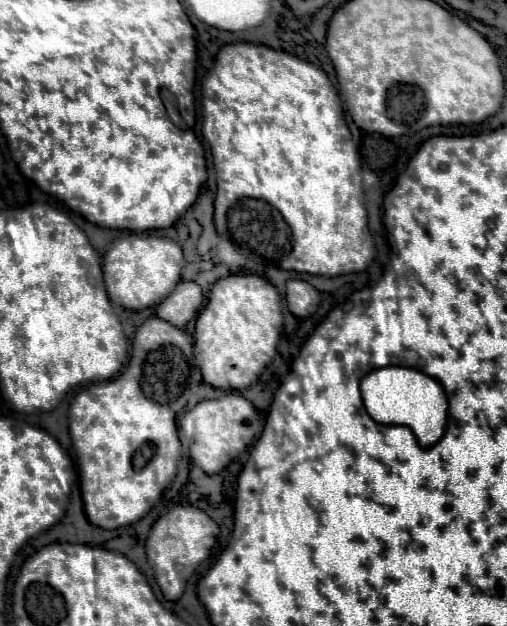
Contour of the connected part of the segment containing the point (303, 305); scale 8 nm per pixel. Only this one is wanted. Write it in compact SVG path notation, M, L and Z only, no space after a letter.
M301 279L287 281L287 307L295 317L309 317L317 311L319 291Z

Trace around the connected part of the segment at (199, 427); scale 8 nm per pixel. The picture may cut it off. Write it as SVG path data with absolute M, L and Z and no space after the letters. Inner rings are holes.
M225 393L219 399L205 399L183 413L178 419L178 434L180 441L193 441L189 449L191 462L213 475L231 459L241 455L249 443L255 443L255 439L261 435L261 423L257 423L257 419L259 415L251 401L247 401L241 393ZM189 434L193 434L193 439L188 437Z

